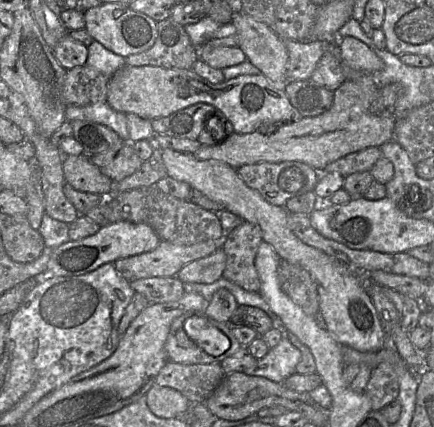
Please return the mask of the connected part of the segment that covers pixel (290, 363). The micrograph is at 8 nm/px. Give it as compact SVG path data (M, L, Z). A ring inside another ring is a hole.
M283 336L281 341L270 350L267 357L261 361L256 371L245 369L250 376L261 376L277 383L283 383L286 378L295 373L295 368L301 360L301 352Z

